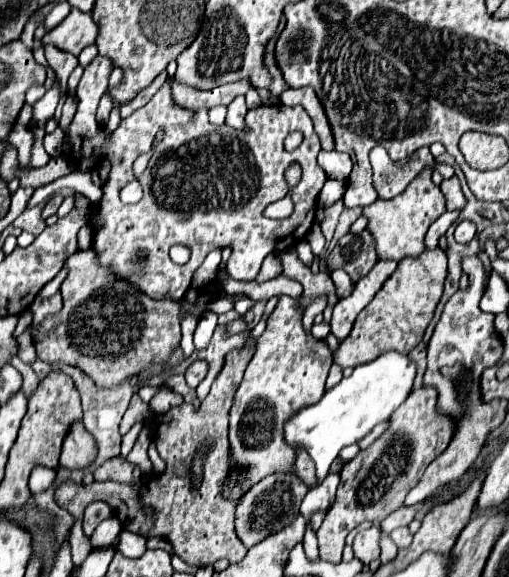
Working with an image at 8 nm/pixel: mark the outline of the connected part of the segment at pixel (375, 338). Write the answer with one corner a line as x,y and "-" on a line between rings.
426,249
418,259
402,259
398,269
386,279
378,295
358,315
352,333
340,342
333,353
333,362
342,369
355,368
374,361
388,349
410,353
424,337
424,331
434,315
434,309
444,293
444,279
448,273
446,253
438,249

